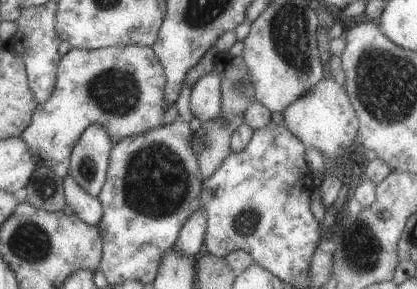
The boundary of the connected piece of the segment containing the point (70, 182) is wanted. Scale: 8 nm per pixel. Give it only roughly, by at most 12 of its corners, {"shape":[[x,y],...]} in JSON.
{"shape":[[72,175],[64,176],[66,205],[97,226],[102,205]]}

